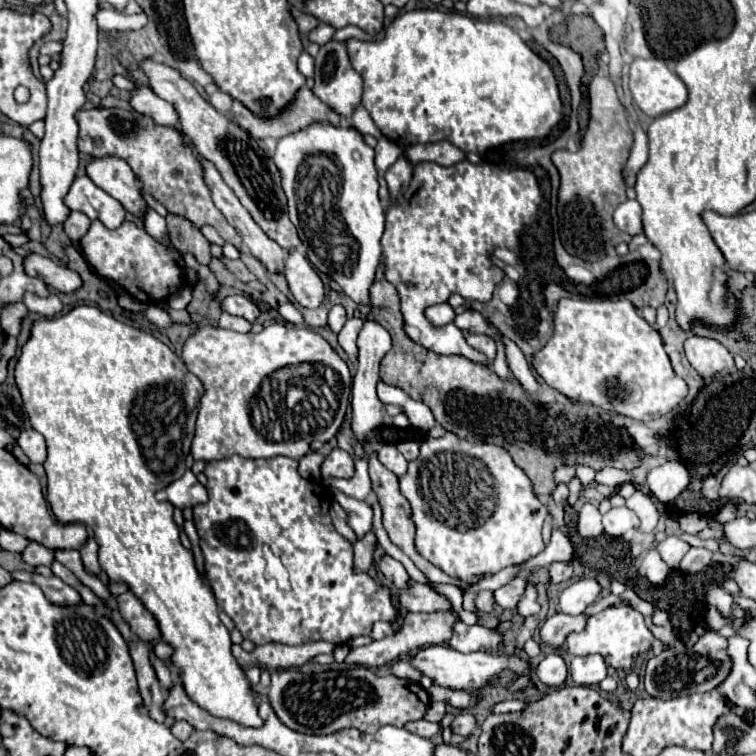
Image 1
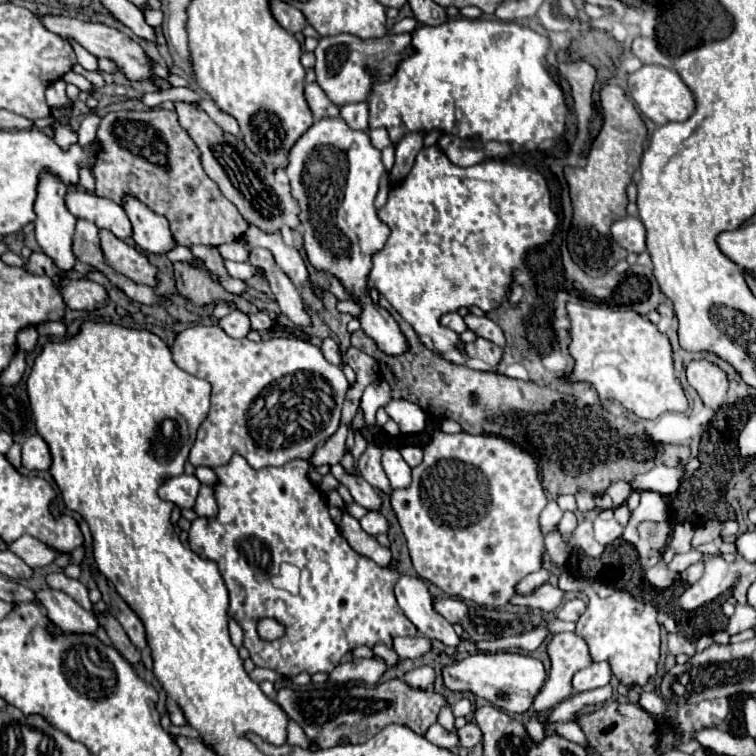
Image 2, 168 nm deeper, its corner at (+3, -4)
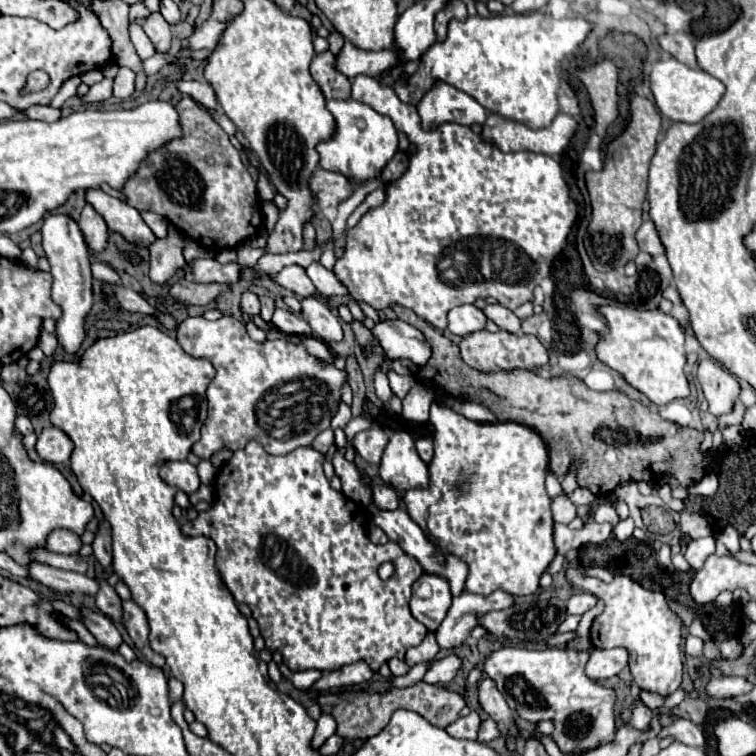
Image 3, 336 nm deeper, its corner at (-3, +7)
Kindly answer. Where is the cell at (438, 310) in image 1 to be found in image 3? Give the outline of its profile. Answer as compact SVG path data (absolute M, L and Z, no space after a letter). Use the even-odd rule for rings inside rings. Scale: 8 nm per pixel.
M475 305L455 307L455 309L451 309L447 319L449 319L447 329L455 335L461 335L461 337L475 333L475 331L481 331L485 327L485 321L487 321L483 311L477 309Z

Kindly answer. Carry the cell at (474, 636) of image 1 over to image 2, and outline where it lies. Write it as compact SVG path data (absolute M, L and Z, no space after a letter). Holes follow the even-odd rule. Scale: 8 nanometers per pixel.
M401 576L395 584L395 596L403 614L417 626L417 630L431 638L439 640L451 648L459 646L459 638L453 626L433 608L433 596L421 578Z

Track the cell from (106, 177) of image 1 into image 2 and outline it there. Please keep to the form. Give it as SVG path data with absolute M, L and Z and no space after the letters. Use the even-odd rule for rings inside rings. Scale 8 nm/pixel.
M125 198L123 208L133 224L133 240L137 248L149 254L163 256L177 246L177 240L173 238L165 216L157 216L155 212L149 212L145 204L133 198Z

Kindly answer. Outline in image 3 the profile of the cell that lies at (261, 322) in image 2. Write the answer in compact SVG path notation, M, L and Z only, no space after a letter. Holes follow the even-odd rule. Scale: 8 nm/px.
M275 309L271 325L283 333L289 333L289 335L311 335L311 327L307 325L307 321L293 311Z

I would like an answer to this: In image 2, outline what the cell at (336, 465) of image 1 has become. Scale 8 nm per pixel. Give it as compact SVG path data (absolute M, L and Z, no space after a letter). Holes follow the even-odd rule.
M341 464L331 466L331 472L333 472L333 476L335 476L341 484L345 484L345 486L351 490L351 496L353 496L353 500L355 500L357 504L361 504L361 506L367 508L367 510L379 510L379 508L381 508L381 504L383 504L381 496L379 496L379 494L375 492L375 488L373 488L371 484L367 484L361 476L359 476L359 478L357 478L357 476L349 476L349 474L343 470Z

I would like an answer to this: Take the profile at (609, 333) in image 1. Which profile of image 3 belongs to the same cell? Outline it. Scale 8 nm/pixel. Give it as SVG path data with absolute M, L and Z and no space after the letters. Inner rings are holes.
M615 304L597 309L605 319L607 331L595 343L595 355L601 363L617 371L631 387L639 389L651 403L665 405L673 399L689 397L689 381L685 377L685 333L677 319L659 309L647 311L638 307Z

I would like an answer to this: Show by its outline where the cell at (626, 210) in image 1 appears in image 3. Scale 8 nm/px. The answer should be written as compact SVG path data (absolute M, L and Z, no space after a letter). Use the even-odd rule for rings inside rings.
M643 221L643 225L639 227L639 231L635 233L635 239L639 243L639 249L641 251L647 251L649 255L659 255L659 253L665 253L663 249L663 243L657 235L657 229L653 225L653 221Z

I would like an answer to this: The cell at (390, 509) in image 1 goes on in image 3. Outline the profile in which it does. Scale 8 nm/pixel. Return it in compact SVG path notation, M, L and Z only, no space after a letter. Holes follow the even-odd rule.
M367 429L355 435L353 447L367 463L379 463L383 457L383 449L389 441L389 435L381 429Z

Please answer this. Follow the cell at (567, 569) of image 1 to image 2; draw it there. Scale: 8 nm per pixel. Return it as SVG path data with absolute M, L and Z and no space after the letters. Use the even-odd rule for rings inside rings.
M549 582L539 586L537 590L533 590L531 594L523 596L519 602L529 606L529 608L539 608L539 610L545 610L545 612L553 612L559 608L559 604L563 602L563 594L561 588L557 586L551 586Z

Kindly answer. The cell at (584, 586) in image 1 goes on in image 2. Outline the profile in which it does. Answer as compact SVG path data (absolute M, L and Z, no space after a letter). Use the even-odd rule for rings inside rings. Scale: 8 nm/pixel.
M575 598L575 600L569 600L569 602L565 602L561 608L559 608L559 612L557 612L557 618L561 618L561 620L571 620L571 622L577 622L579 620L579 616L585 612L585 602L583 600L579 600L579 598Z

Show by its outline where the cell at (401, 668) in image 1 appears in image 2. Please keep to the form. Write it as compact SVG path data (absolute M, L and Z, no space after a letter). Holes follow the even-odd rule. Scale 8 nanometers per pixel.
M449 705L440 710L437 721L446 729L451 732L456 732L457 729L454 725L454 716Z

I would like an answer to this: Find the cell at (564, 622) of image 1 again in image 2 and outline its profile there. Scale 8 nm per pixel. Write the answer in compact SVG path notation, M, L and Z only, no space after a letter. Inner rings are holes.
M563 632L563 634L555 634L551 640L549 640L549 658L551 658L551 670L549 670L549 680L545 682L545 688L541 688L535 704L533 704L533 714L529 718L529 722L525 724L527 728L527 734L531 736L533 742L541 742L545 738L543 734L543 722L541 722L541 716L547 714L547 710L551 710L555 704L563 702L565 698L571 696L571 678L575 672L579 672L581 668L587 668L593 660L589 656L589 648L585 642L579 642L579 638L573 634L573 632Z

